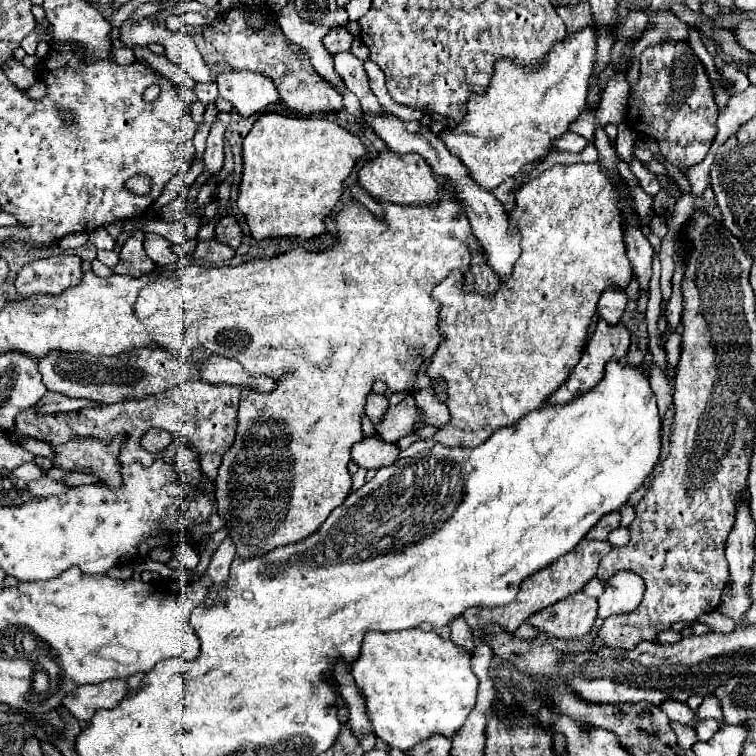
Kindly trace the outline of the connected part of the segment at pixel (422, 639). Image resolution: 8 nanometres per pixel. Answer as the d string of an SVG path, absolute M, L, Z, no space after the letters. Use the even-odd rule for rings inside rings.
M400 630L400 632L368 632L362 640L360 656L352 662L350 674L364 698L366 716L372 724L372 730L378 738L382 738L390 748L412 750L418 742L426 740L432 734L454 736L468 714L476 704L478 678L470 668L470 654L466 654L460 646L452 644L452 640L442 638L436 630Z

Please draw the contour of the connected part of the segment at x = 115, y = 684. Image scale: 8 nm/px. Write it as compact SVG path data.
M106 680L104 684L90 684L78 688L64 700L64 706L82 722L90 722L98 708L114 708L128 692L126 680Z

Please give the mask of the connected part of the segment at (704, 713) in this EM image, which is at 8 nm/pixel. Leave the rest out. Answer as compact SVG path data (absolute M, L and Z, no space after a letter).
M708 694L708 696L704 698L704 702L700 704L700 708L698 708L698 712L696 712L696 714L700 716L700 720L706 720L706 718L716 718L716 720L720 720L720 722L722 722L720 700L718 700L714 694Z

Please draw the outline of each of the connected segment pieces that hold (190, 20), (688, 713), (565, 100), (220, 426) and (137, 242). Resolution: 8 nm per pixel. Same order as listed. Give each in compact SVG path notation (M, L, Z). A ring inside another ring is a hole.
M186 12L186 14L182 14L182 22L190 24L190 26L208 26L208 24L214 24L214 20L208 20L202 14L198 14L198 12Z
M666 700L666 702L660 706L660 710L662 710L670 720L676 720L676 722L680 722L680 724L684 724L684 726L696 728L696 724L698 724L696 714L694 714L684 702Z
M590 24L584 32L576 32L572 40L566 38L554 44L538 72L526 72L510 60L500 60L486 94L474 94L468 102L466 118L454 130L440 132L448 150L466 164L484 190L494 190L506 178L516 176L522 166L546 154L552 142L568 130L570 122L580 112L588 112L586 90L596 60L594 36L596 32Z
M188 382L176 386L164 396L152 396L152 400L126 400L120 404L94 404L80 408L76 412L56 412L56 414L38 414L36 410L24 410L16 416L14 432L8 432L10 442L20 444L24 438L44 440L52 446L66 444L68 440L84 440L98 438L106 444L114 436L122 436L124 442L120 446L118 462L122 466L140 462L142 466L154 464L154 454L146 452L140 446L140 438L150 428L160 428L172 434L172 438L184 438L190 446L194 446L200 454L216 452L224 454L236 436L236 412L240 404L240 394L244 388L236 386L214 386L204 382Z
M134 230L120 250L120 262L114 266L116 274L128 274L128 276L138 278L154 270L154 262L146 256L142 242L144 242L144 232Z

